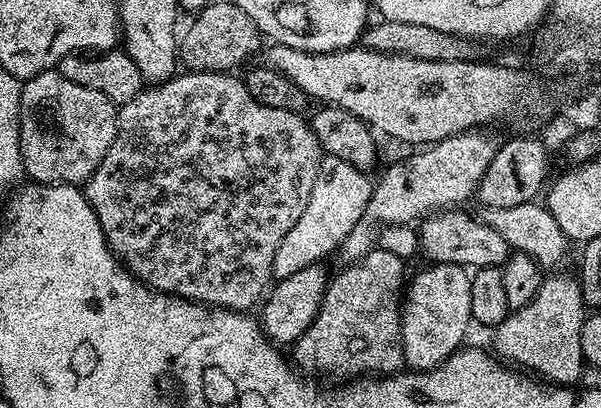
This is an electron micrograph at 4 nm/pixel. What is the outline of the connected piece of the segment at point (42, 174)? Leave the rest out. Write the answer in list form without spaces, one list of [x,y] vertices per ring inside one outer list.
[[[55,69],[27,79],[20,88],[20,161],[23,173],[29,174],[29,179],[45,184],[87,183],[98,164],[102,164],[102,156],[110,152],[110,144],[114,144],[117,113],[117,103],[112,102],[102,92],[96,92],[94,88],[82,88],[82,84],[66,80],[66,76],[62,76]]]

